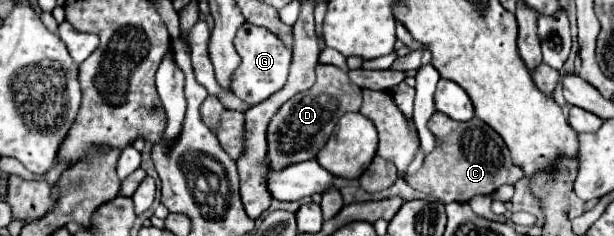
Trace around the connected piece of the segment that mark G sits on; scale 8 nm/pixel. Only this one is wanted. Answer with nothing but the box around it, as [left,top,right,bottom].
[230,23,292,105]

